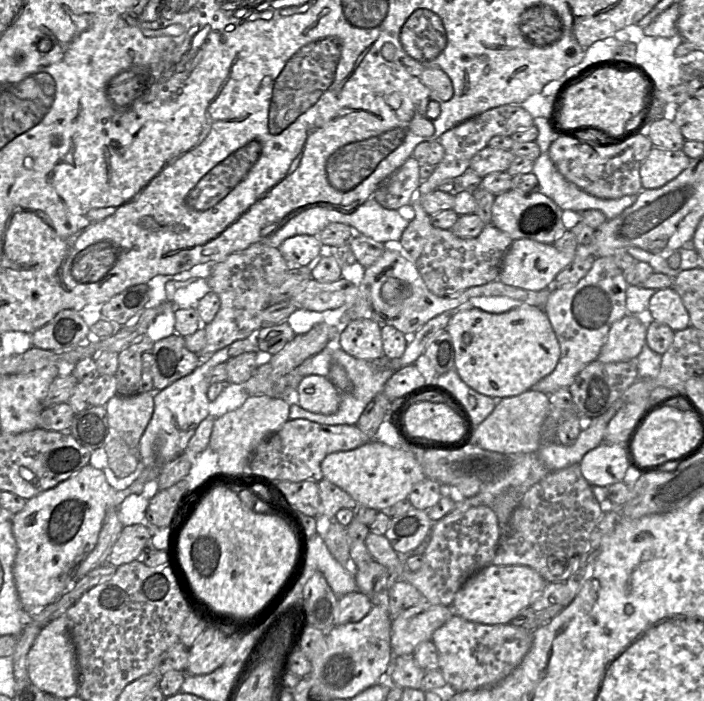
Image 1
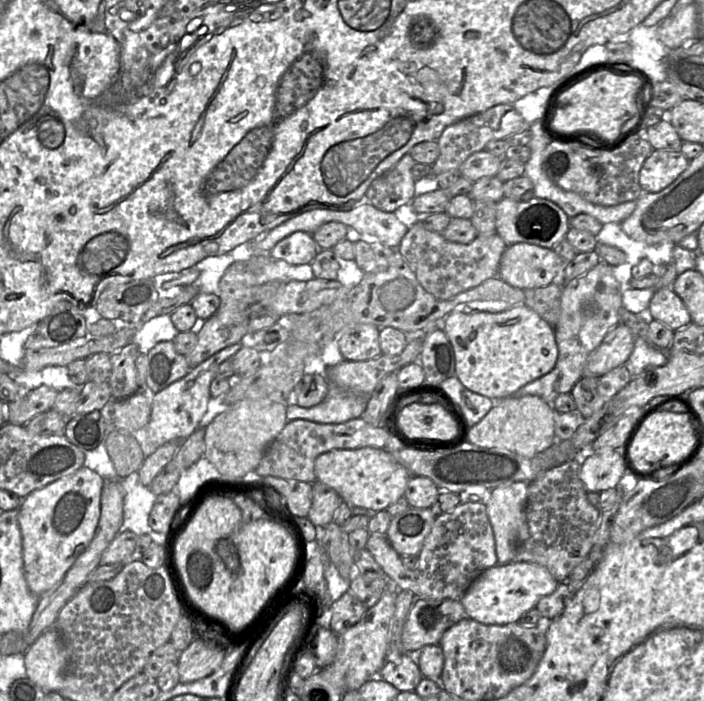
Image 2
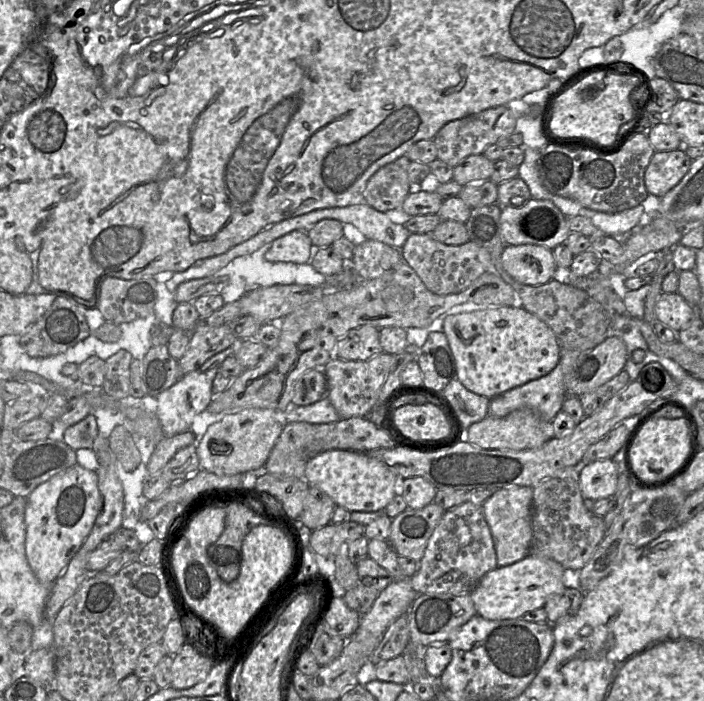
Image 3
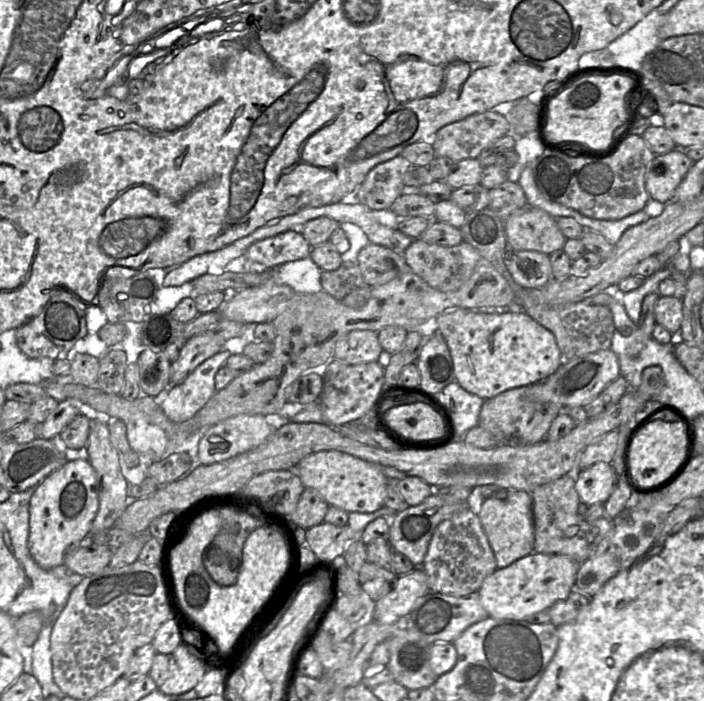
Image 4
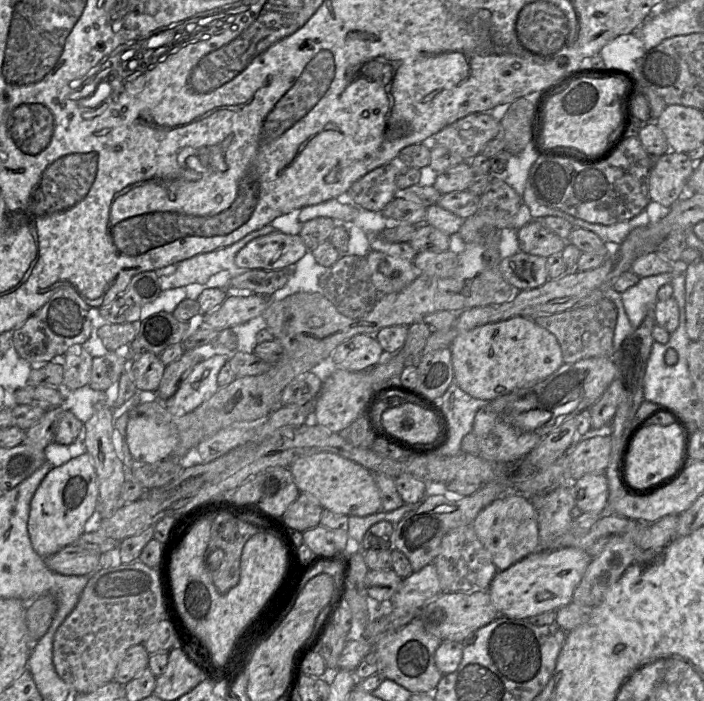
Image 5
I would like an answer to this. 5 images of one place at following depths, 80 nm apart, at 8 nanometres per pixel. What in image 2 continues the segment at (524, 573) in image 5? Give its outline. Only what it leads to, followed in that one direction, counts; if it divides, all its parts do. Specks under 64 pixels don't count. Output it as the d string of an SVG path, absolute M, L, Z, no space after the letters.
M512 561L483 571L461 597L460 602L467 618L483 624L506 625L516 623L523 614L535 608L542 597L556 590L558 583L541 565Z

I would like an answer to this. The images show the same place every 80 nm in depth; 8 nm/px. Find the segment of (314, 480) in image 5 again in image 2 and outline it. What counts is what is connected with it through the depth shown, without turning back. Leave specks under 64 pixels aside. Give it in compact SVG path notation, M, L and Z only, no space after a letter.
M383 448L333 449L319 455L314 461L317 481L334 489L344 503L373 511L386 510L404 496L411 477L409 471Z

